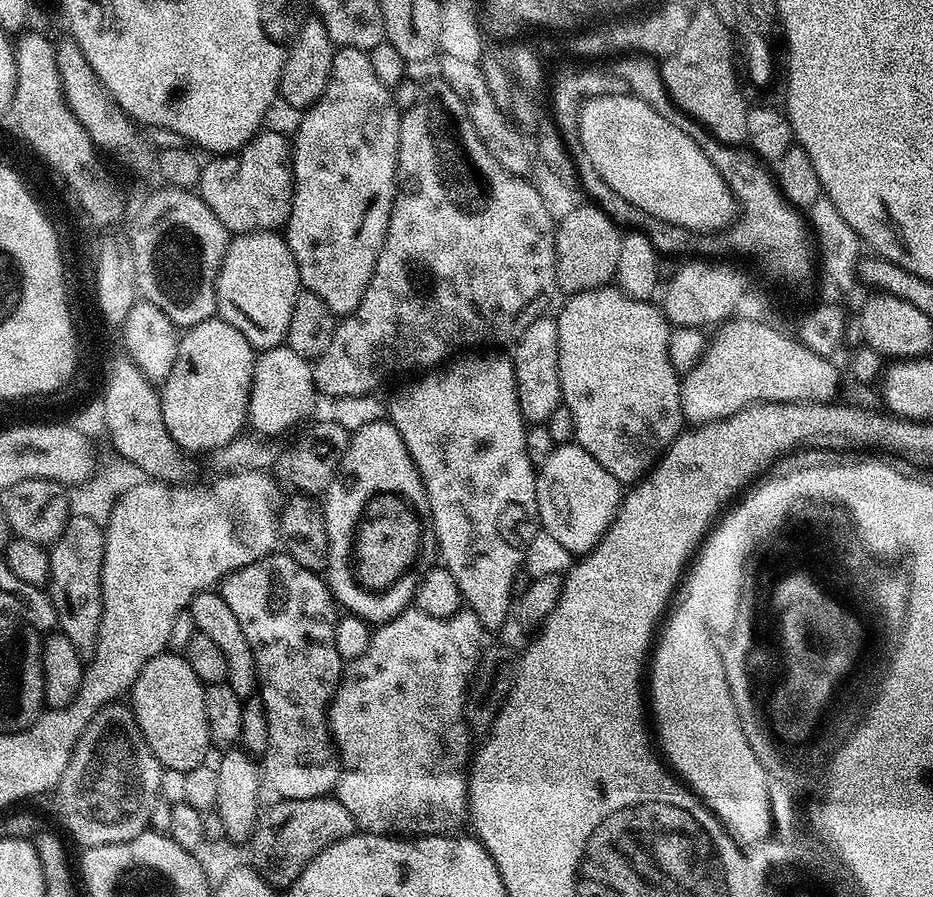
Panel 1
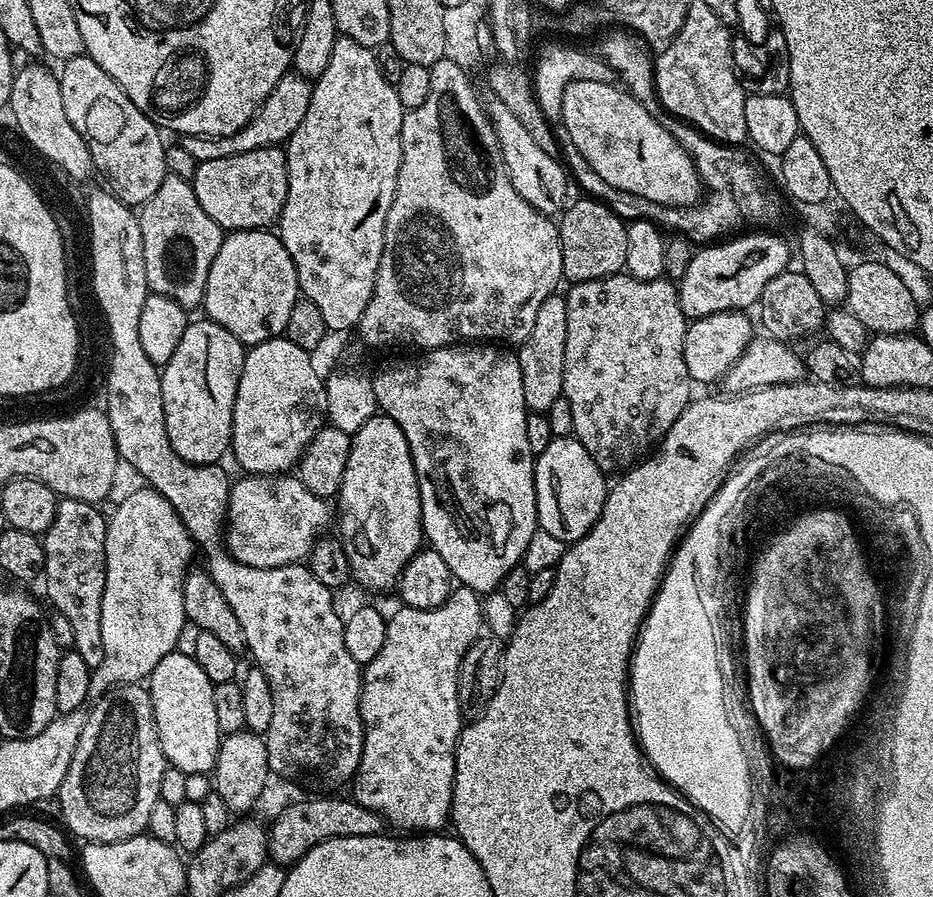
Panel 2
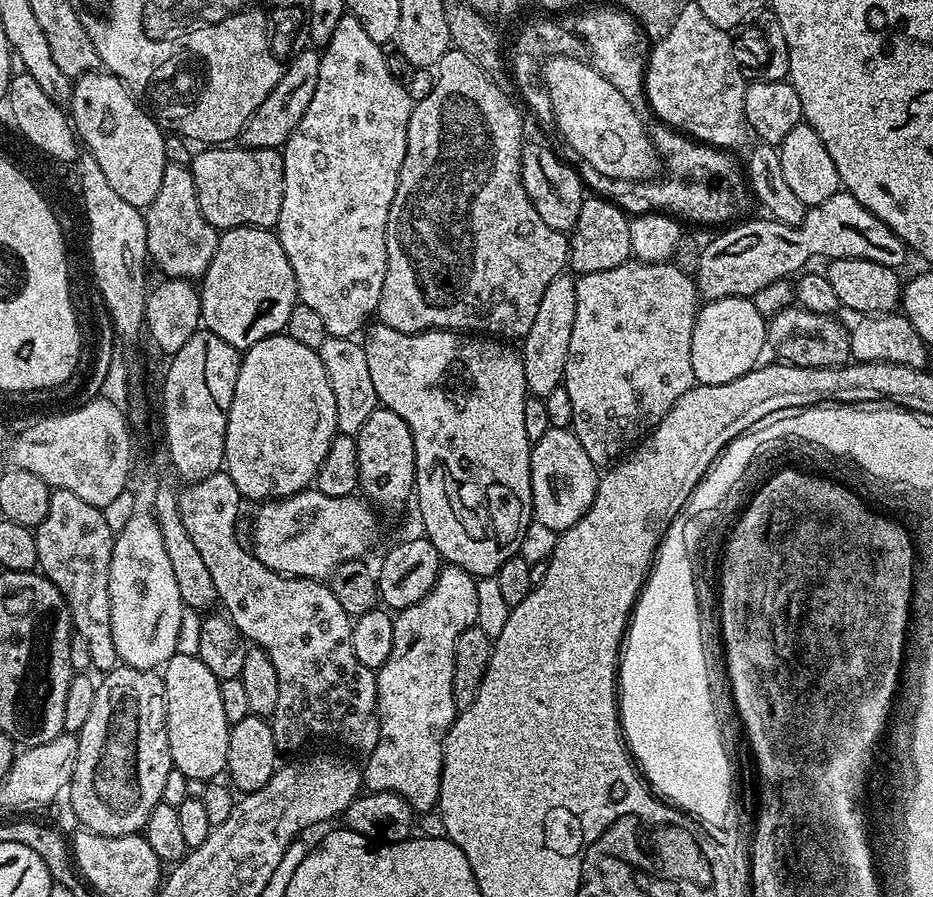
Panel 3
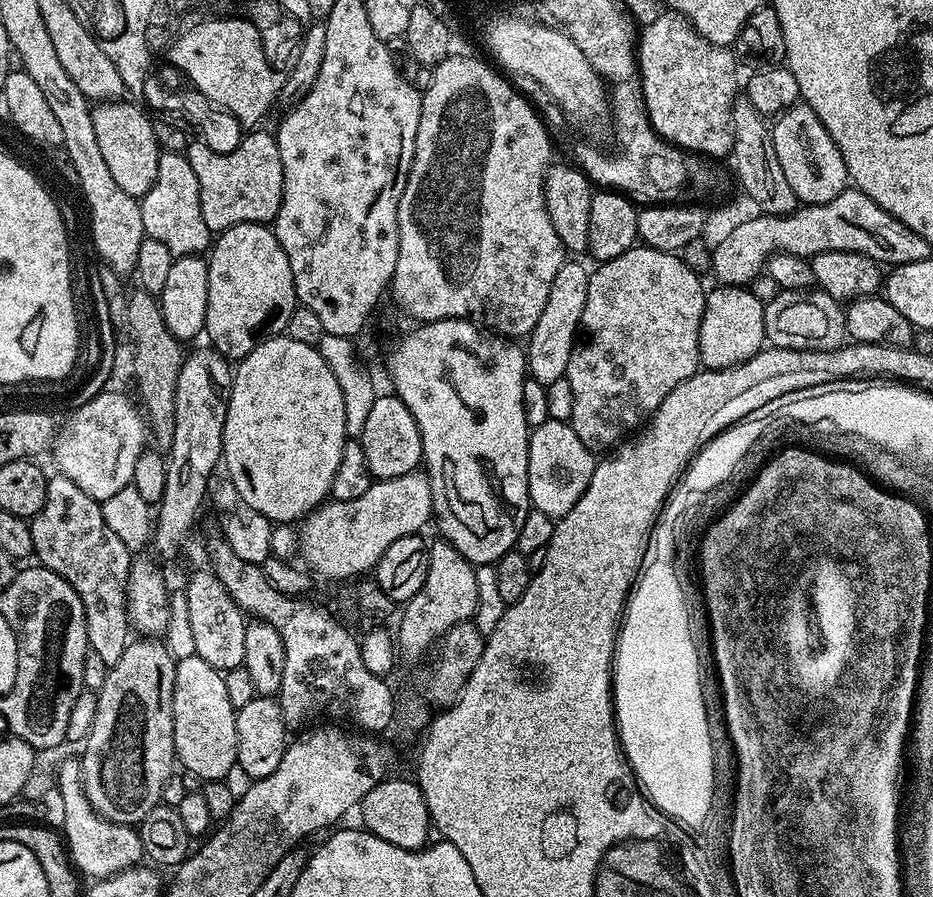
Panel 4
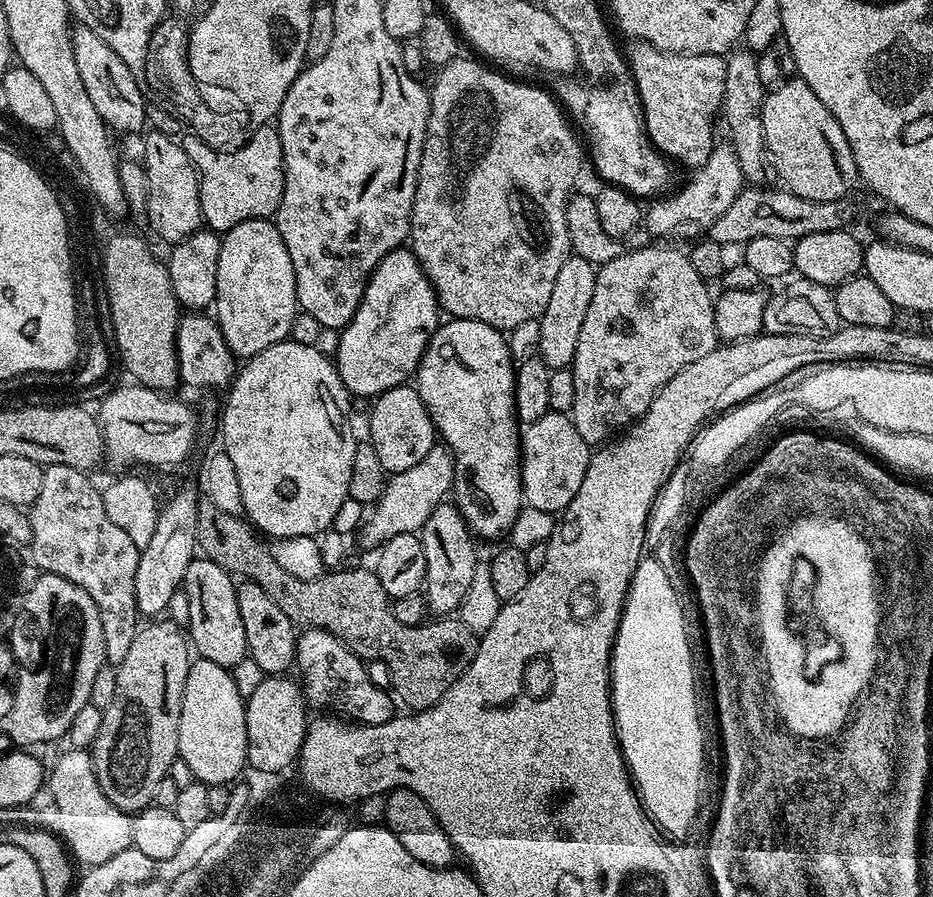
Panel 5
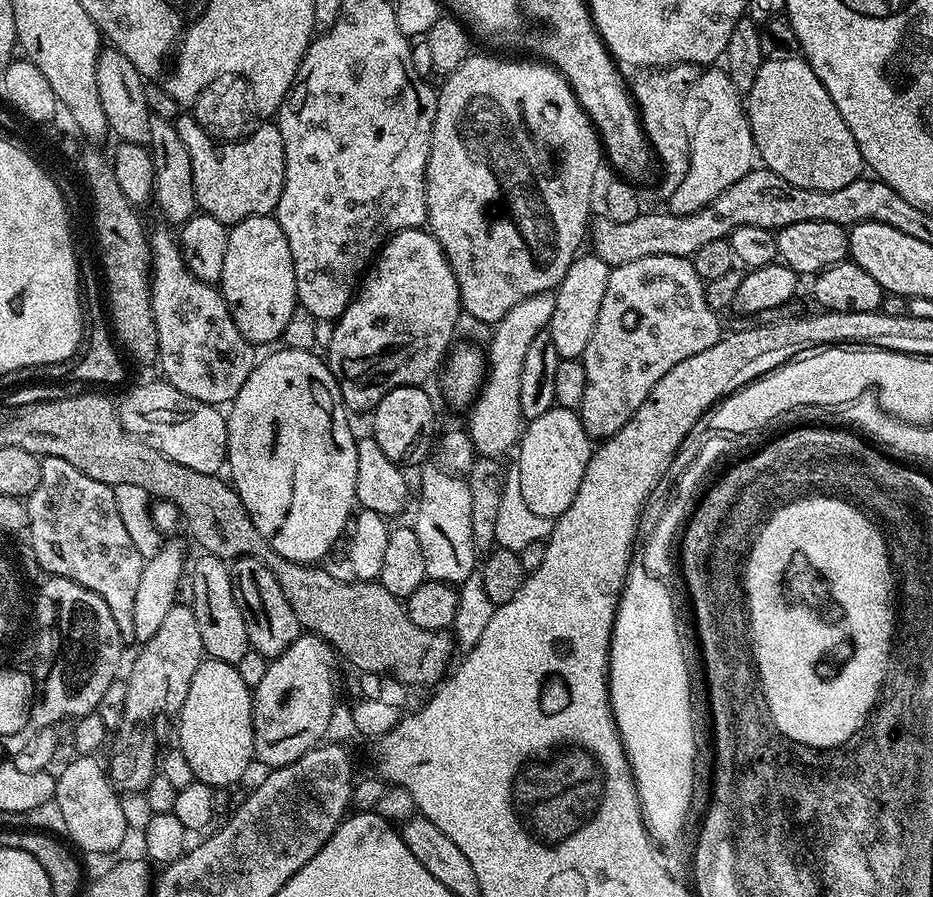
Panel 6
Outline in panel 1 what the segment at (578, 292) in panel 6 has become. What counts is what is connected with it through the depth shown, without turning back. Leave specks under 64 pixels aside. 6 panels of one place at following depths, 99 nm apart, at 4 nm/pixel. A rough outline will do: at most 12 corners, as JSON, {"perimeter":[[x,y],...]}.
{"perimeter":[[537,316],[510,359],[520,412],[547,425],[562,404],[558,326]]}

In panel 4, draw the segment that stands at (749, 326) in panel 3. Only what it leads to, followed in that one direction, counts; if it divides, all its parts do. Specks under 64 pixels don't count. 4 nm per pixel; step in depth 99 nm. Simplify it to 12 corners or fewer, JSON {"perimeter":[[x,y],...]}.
{"perimeter":[[748,286],[704,297],[700,363],[732,368],[765,347]]}

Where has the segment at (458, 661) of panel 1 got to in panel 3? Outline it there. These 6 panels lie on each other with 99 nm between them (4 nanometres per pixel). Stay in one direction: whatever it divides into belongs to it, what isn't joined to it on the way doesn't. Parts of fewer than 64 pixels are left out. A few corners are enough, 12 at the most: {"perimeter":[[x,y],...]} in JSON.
{"perimeter":[[441,567],[395,613],[362,784],[417,813],[440,798],[454,654],[477,577]]}

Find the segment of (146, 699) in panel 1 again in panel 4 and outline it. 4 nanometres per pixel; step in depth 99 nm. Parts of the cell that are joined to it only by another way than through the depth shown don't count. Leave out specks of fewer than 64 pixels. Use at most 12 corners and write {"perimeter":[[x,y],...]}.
{"perimeter":[[176,661],[174,746],[204,781],[236,768],[236,709],[221,672]]}

